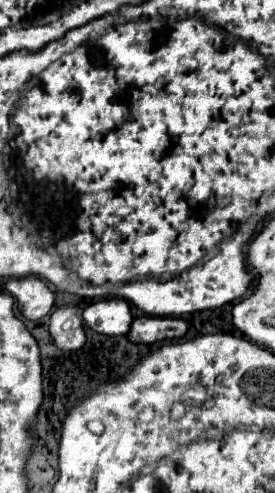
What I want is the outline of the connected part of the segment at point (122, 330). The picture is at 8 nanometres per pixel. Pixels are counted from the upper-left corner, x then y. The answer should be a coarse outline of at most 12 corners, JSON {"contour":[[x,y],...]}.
{"contour":[[121,298],[83,310],[85,324],[105,336],[127,334],[131,306]]}

